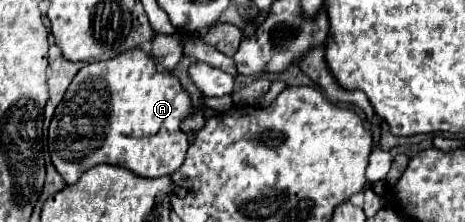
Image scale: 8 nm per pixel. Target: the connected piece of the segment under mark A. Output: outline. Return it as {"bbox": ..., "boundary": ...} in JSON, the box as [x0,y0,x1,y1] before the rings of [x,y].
{"bbox":[49,47,193,185],"boundary":[[[139,47],[123,51],[107,61],[87,63],[71,81],[51,121],[49,127],[51,161],[67,185],[75,183],[87,169],[99,163],[127,167],[141,177],[171,175],[185,161],[185,151],[189,143],[187,135],[181,131],[181,123],[187,117],[191,117],[191,113],[193,113],[191,97],[181,87],[179,79],[171,73],[157,71],[155,61],[151,61],[151,57]]]}

